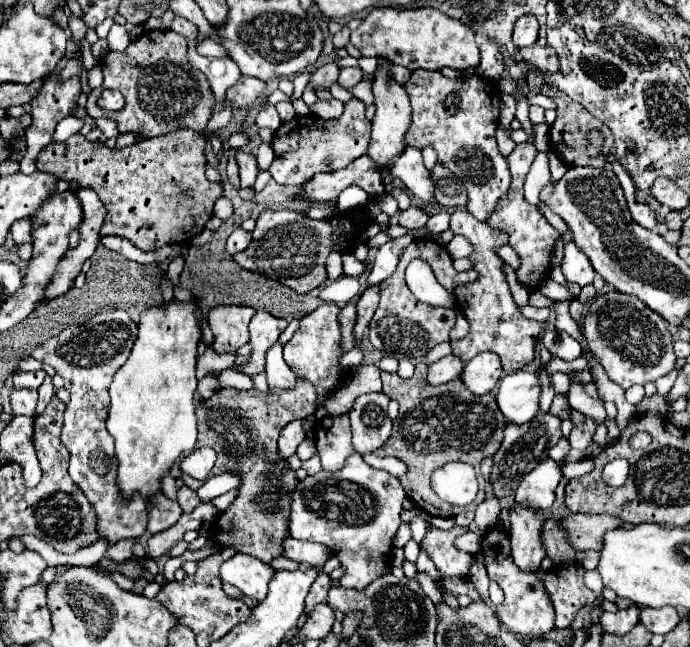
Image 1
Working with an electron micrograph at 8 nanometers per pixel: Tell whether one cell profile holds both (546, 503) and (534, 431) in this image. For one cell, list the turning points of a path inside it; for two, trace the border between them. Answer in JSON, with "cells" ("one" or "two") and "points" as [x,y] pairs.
{"cells":"two","points":[[516,492],[522,479],[532,469],[535,469],[538,463],[548,458]]}

